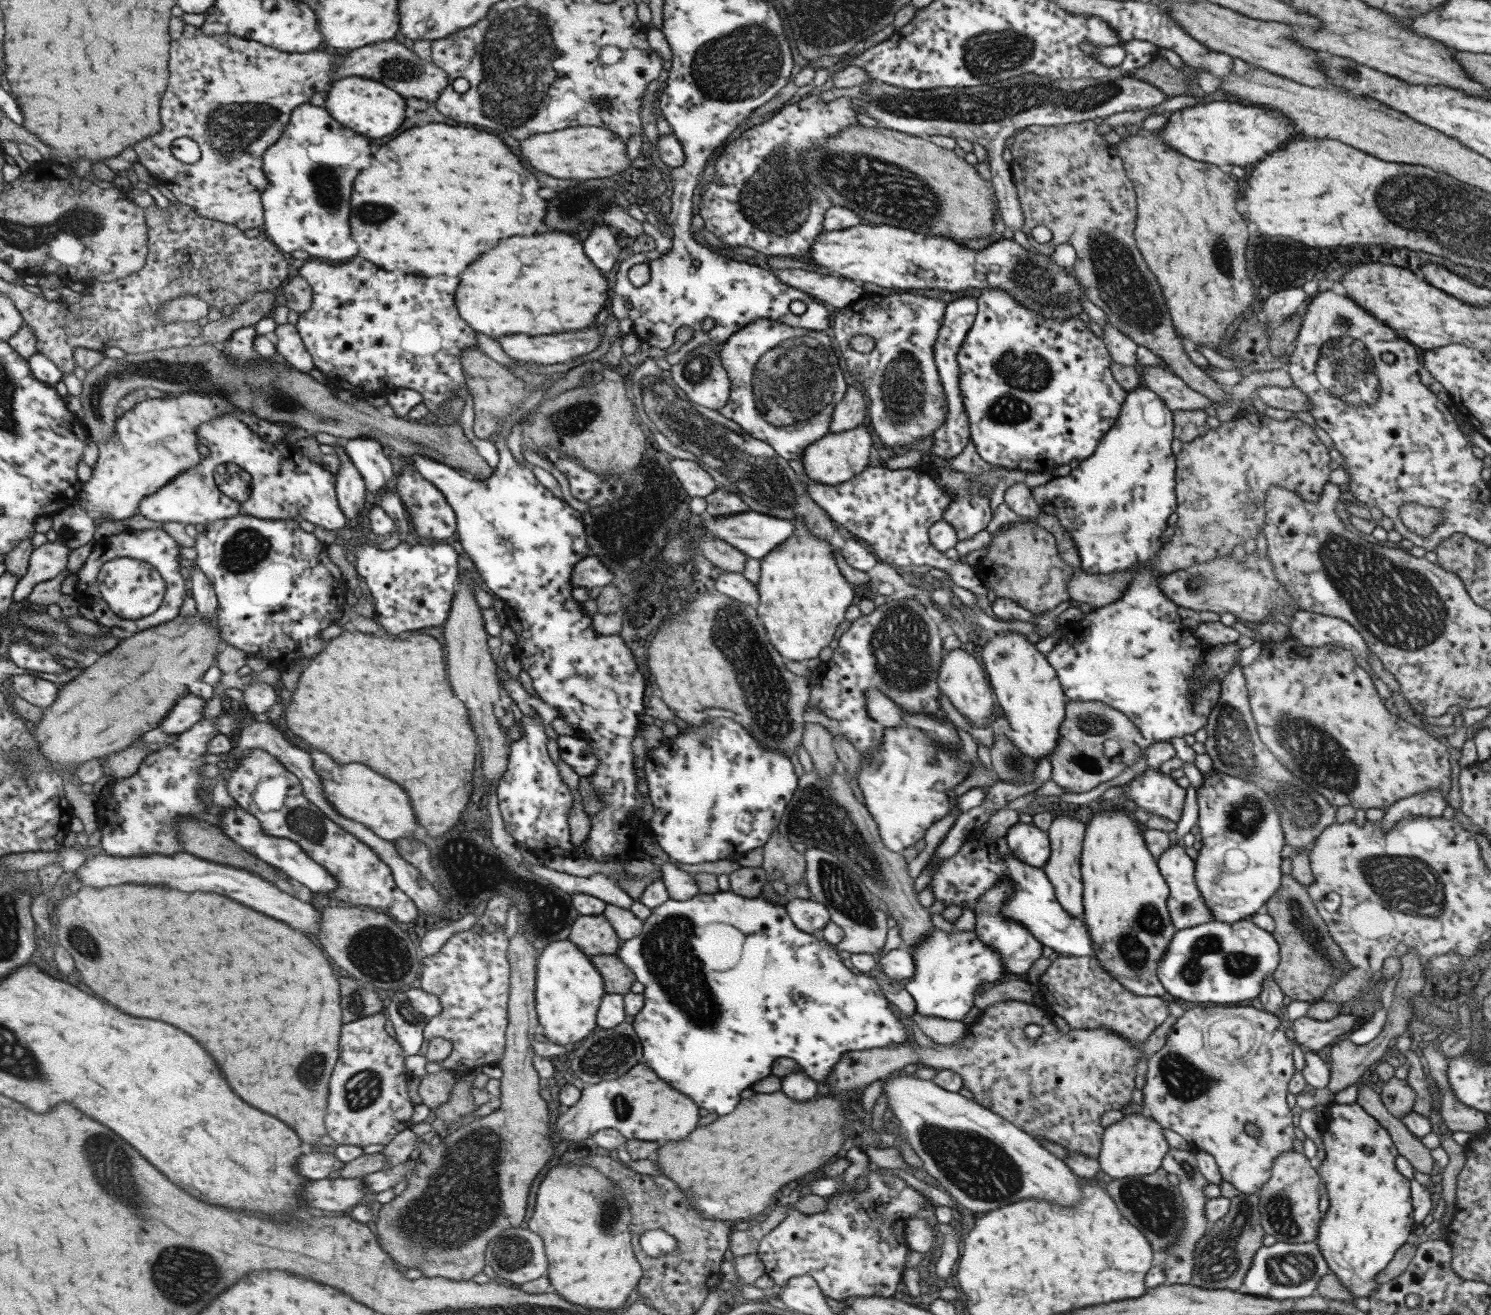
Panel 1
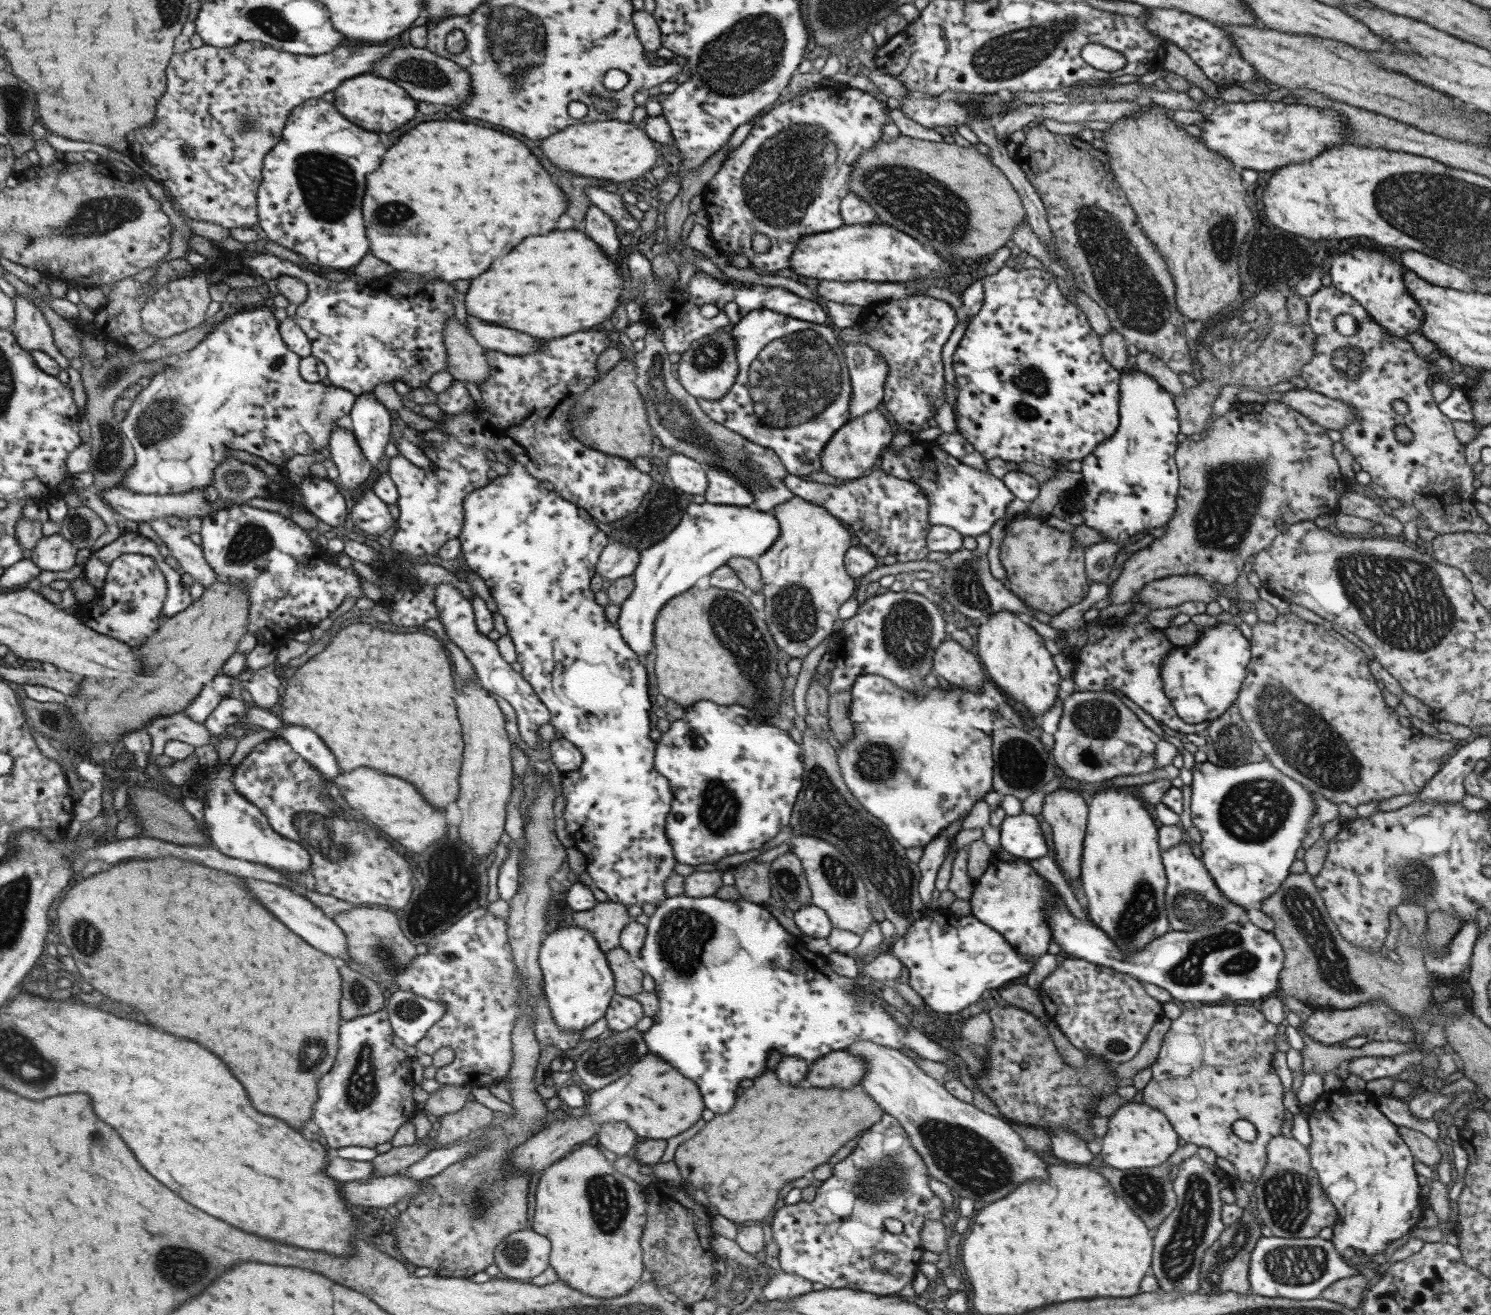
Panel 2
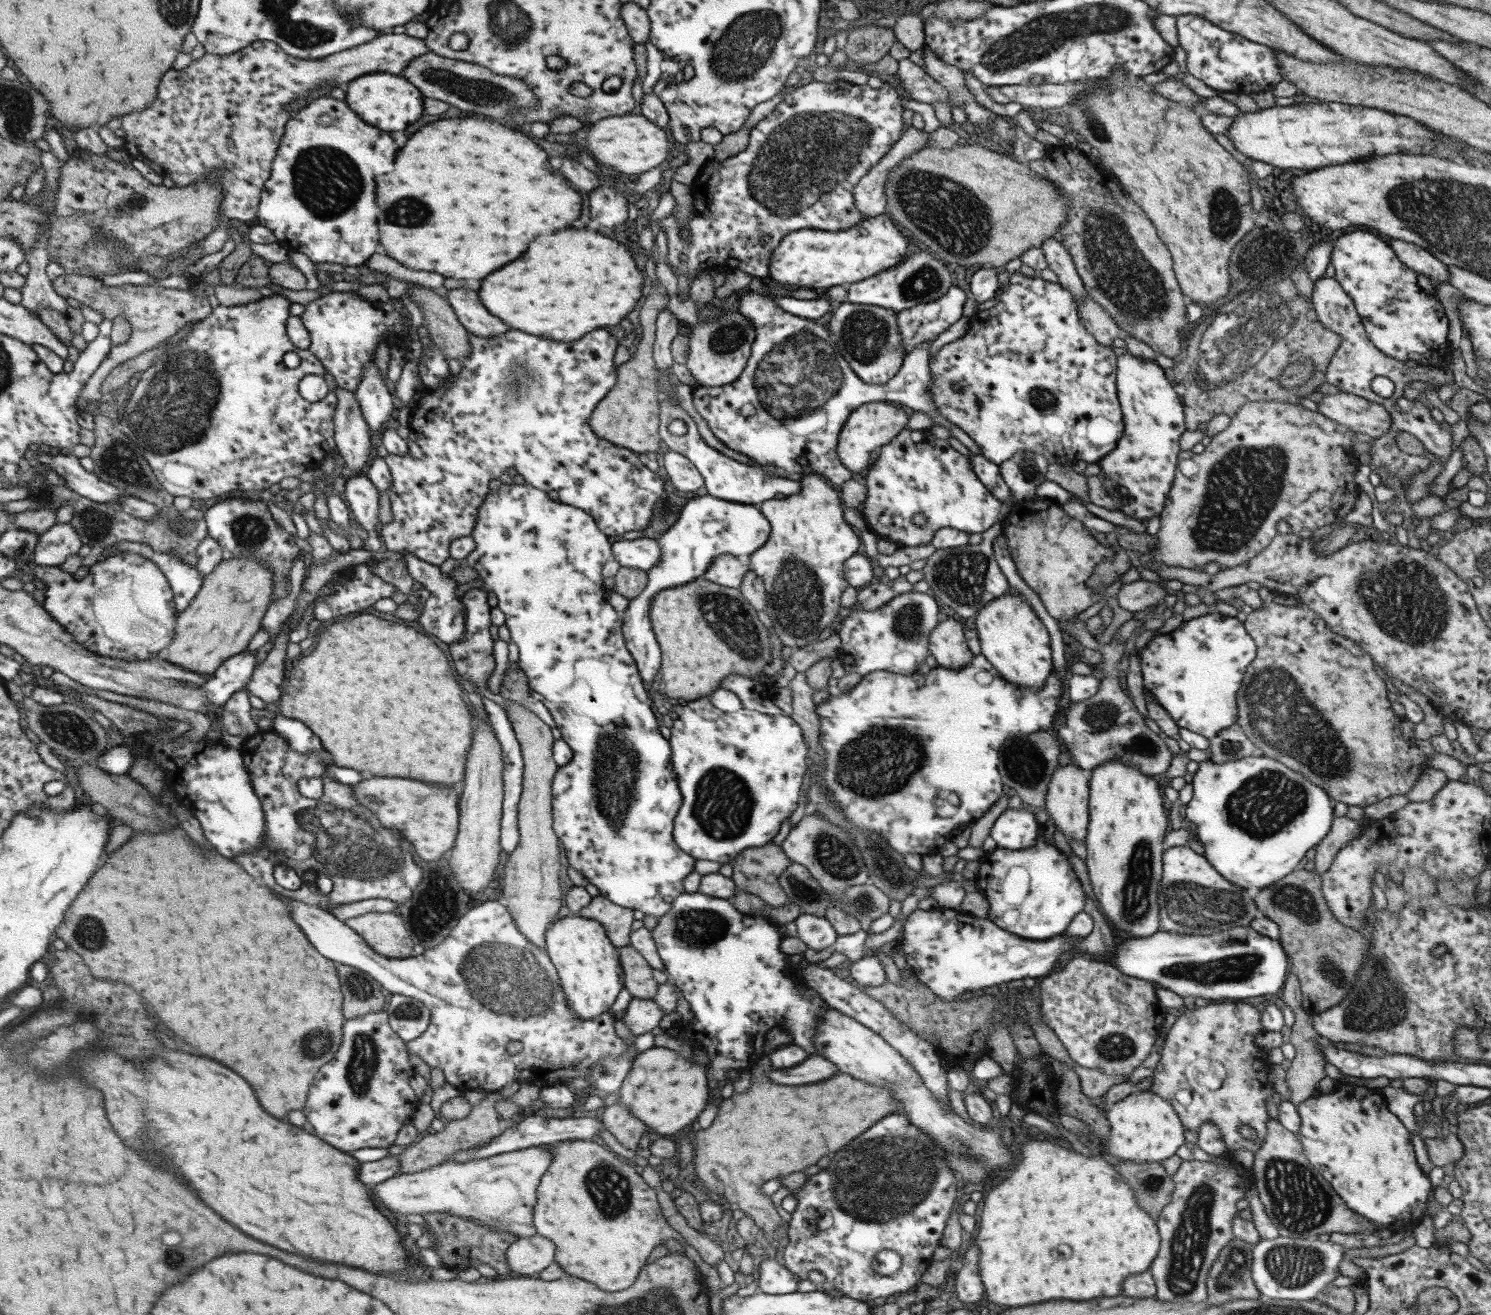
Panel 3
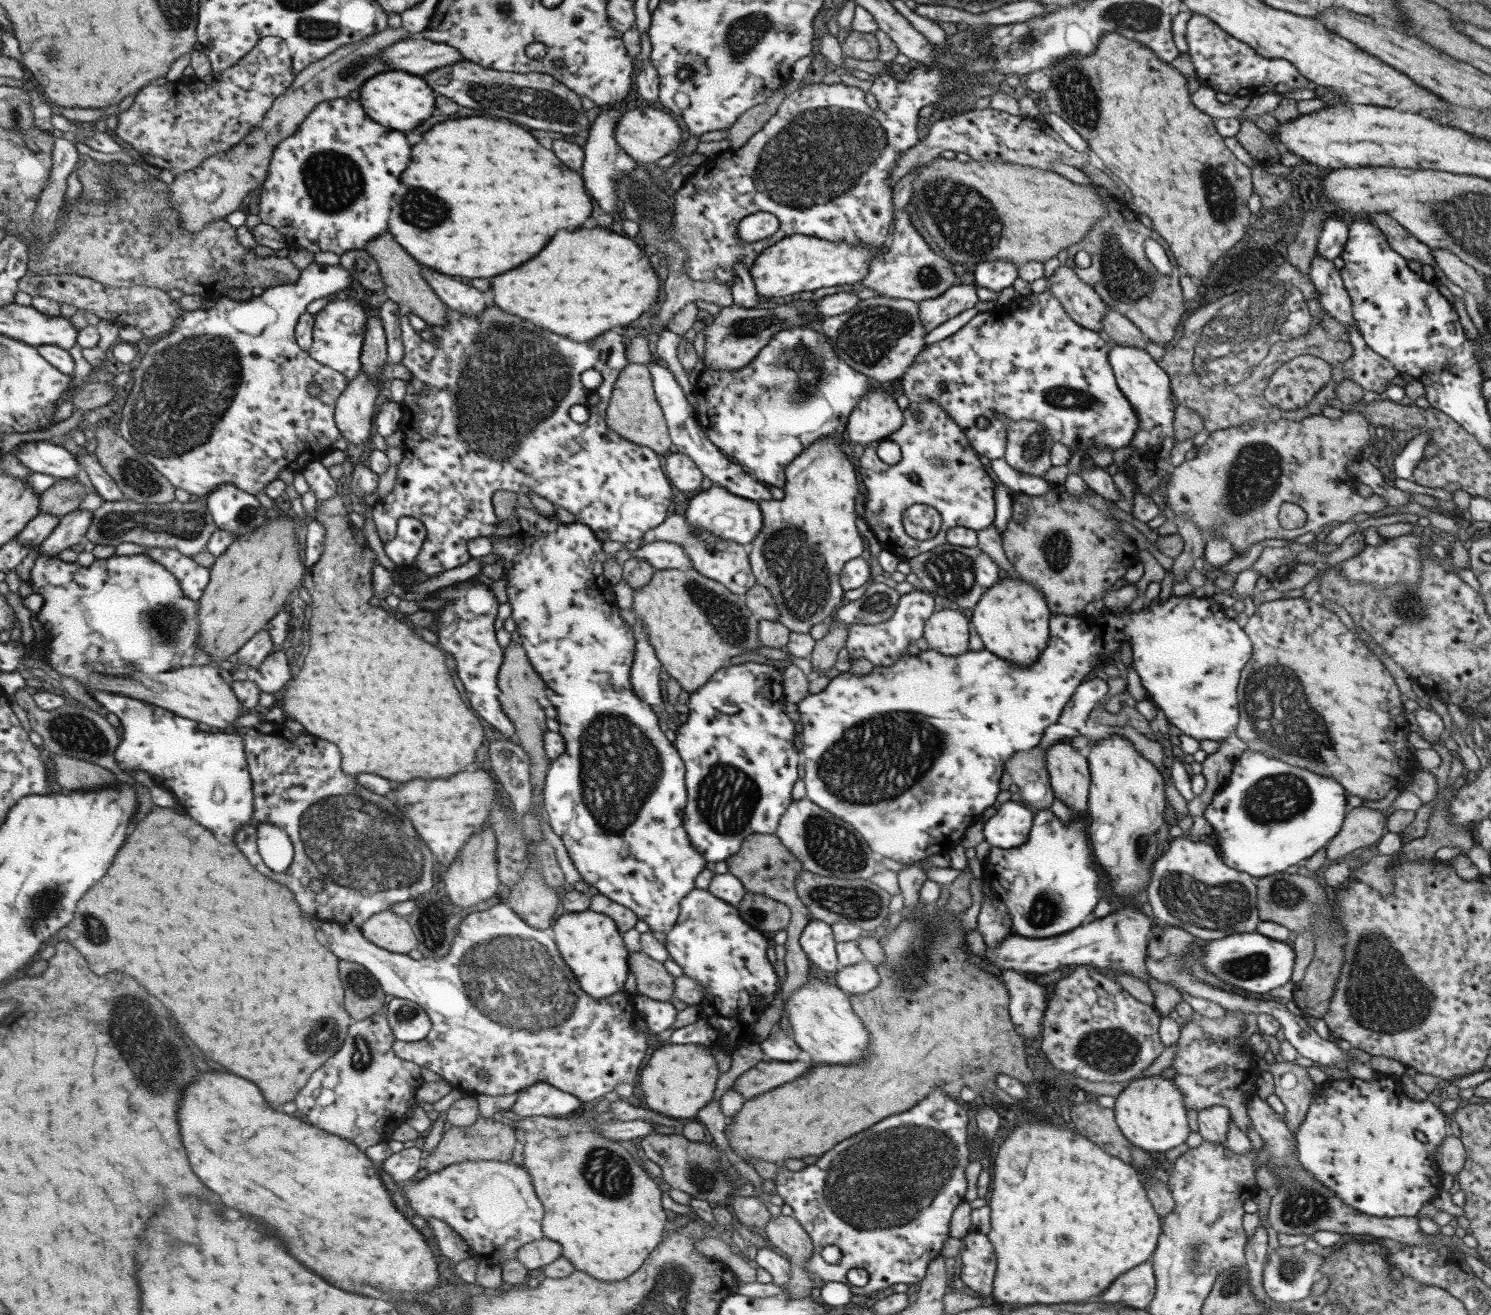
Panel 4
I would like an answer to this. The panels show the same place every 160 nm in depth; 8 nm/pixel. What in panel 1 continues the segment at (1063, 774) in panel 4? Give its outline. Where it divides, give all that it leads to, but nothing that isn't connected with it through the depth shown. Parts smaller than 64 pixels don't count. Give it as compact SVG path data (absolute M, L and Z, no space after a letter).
M1063 810L1050 812L1051 823L1047 833L1050 844L1050 856L1043 866L1043 873L1052 884L1057 902L1069 916L1081 919L1083 914L1082 905L1082 880L1080 877L1080 853L1084 837L1084 826L1081 820L1075 816L1067 815Z

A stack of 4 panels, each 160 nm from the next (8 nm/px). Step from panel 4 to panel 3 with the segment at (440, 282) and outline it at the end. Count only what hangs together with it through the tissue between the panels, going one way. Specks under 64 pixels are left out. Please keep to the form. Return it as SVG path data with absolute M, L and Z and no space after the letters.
M469 288L447 289L447 302L455 313L456 319L467 332L483 338L492 339L507 330L501 320L491 316L477 298L477 292Z

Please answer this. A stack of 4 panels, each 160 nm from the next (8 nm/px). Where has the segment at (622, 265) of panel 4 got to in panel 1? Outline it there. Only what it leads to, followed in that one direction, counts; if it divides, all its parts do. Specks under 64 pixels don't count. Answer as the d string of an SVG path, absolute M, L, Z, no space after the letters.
M563 232L499 240L495 248L465 268L455 290L459 316L474 332L491 338L515 332L533 336L579 330L591 324L605 300L607 280L587 260L581 244Z

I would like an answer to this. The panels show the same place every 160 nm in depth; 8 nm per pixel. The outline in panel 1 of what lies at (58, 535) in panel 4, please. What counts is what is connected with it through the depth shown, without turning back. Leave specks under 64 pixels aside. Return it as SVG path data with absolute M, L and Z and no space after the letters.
M58 540L47 541L37 547L31 555L27 574L21 578L21 583L15 589L15 606L27 603L27 597L32 594L37 584L59 576L69 564L71 551L68 546L61 544Z

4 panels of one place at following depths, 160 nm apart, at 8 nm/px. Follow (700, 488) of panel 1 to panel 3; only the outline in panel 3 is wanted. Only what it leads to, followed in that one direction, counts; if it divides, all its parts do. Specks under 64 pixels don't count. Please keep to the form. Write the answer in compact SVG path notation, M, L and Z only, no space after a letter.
M667 451L663 455L663 468L670 483L681 492L693 494L697 488L703 486L702 476L687 458L678 452Z

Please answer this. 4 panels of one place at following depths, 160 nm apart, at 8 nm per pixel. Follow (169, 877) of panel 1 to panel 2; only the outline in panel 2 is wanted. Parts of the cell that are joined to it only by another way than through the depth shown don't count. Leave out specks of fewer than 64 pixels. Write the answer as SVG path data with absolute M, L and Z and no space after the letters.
M249 878L249 888L251 888L253 894L259 896L259 900L275 916L279 916L279 920L283 920L293 932L297 932L299 936L303 936L303 940L307 940L307 944L311 944L313 948L319 948L321 952L327 952L329 956L333 956L333 958L341 963L354 963L348 955L348 944L345 933L334 923L333 919L329 919L323 915L321 910L308 899L296 893L289 886L278 885L277 883L265 880L253 880L253 878Z

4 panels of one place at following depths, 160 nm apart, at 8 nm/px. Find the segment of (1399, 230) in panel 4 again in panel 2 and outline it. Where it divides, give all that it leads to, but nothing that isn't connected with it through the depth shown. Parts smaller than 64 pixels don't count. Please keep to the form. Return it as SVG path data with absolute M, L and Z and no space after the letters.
M1402 249L1400 258L1406 270L1414 272L1419 278L1426 280L1429 284L1463 292L1475 290L1468 273L1443 264L1426 254L1411 249Z

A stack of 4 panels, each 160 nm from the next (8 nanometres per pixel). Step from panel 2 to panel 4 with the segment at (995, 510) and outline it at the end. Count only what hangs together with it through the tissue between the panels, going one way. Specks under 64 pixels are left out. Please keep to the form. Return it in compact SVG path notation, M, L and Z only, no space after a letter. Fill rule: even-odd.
M927 399L920 403L909 403L902 410L902 425L886 436L901 449L901 458L897 464L885 464L876 455L874 444L869 443L859 458L859 474L865 485L864 522L870 528L873 536L883 550L894 554L898 559L908 560L922 552L931 550L934 546L945 543L946 532L949 528L960 526L976 530L987 528L993 522L995 501L993 498L994 482L983 469L977 459L977 453L965 438L963 431L949 418L949 415L939 406L937 401ZM909 474L916 474L921 483L909 479ZM912 504L932 506L940 514L940 527L937 534L929 540L915 540L904 536L902 527L903 511Z

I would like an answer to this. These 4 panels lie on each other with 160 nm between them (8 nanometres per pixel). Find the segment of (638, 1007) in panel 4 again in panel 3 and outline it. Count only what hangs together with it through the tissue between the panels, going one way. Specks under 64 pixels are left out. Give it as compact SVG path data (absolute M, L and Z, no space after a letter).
M632 998L622 1020L629 1028L631 1035L649 1033L657 1028L663 1011L651 999Z

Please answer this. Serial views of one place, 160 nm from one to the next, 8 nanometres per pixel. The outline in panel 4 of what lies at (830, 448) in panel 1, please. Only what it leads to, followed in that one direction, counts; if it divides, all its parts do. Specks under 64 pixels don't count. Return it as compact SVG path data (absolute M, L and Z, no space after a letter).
M875 387L859 399L849 413L845 430L847 438L857 444L875 444L895 432L903 422L890 390Z

